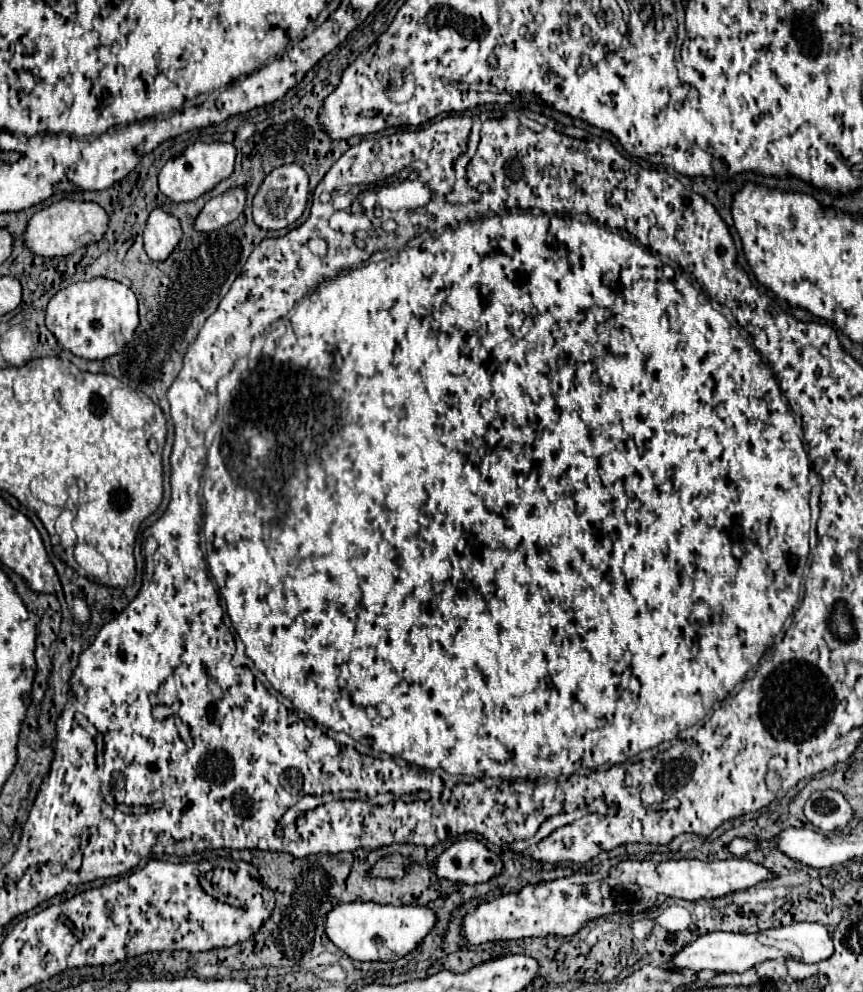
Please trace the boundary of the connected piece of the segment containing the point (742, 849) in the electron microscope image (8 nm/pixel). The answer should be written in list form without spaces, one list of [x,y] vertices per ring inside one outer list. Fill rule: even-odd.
[[[735,838],[731,844],[729,844],[729,852],[737,858],[743,858],[747,856],[749,852],[755,852],[759,848],[759,840],[749,840],[749,838]]]

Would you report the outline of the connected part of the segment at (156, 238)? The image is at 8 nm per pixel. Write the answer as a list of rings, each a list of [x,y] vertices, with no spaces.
[[[155,208],[149,214],[145,232],[143,232],[143,242],[145,242],[145,252],[153,262],[163,262],[171,256],[175,246],[181,240],[181,226],[175,216],[165,214],[161,208]]]

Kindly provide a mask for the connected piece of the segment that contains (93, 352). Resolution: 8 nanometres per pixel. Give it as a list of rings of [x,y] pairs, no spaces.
[[[93,278],[75,282],[51,298],[45,310],[45,326],[53,332],[63,350],[85,360],[105,360],[119,354],[119,350],[133,338],[135,328],[139,326],[137,298],[131,288],[115,280]]]

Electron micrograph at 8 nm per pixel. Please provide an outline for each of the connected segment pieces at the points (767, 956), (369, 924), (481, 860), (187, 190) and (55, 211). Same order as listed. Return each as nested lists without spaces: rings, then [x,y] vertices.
[[[795,922],[781,928],[771,928],[755,934],[733,934],[733,932],[711,932],[699,936],[695,942],[687,944],[683,950],[673,954],[671,962],[675,970],[713,970],[713,972],[747,972],[749,968],[771,960],[771,958],[795,958],[807,964],[825,960],[833,954],[831,932],[821,924]]]
[[[347,902],[337,904],[325,914],[325,934],[353,960],[397,960],[425,938],[433,928],[435,914],[419,906],[391,906],[377,902]]]
[[[479,840],[453,842],[435,862],[435,874],[451,882],[481,884],[499,874],[501,860]]]
[[[195,142],[191,144],[181,156],[171,158],[159,172],[159,190],[163,196],[167,196],[171,202],[191,202],[205,192],[213,190],[221,180],[229,178],[235,164],[235,148],[233,144],[223,142]]]
[[[61,200],[57,204],[51,204],[49,208],[43,208],[33,214],[29,220],[29,226],[23,234],[25,248],[41,258],[63,258],[79,248],[99,242],[101,236],[107,230],[107,214],[105,210],[95,202],[69,202]]]

